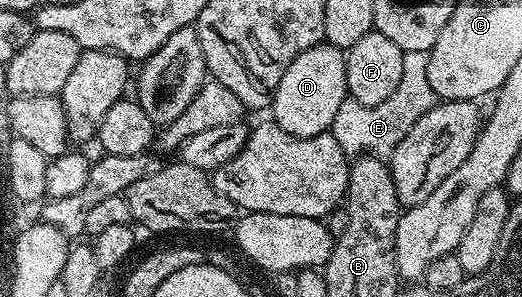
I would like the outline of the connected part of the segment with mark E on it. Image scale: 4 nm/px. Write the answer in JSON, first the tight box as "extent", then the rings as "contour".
{"extent":[332,52,439,156],"contour":[[[403,52],[403,75],[399,78],[399,86],[389,95],[384,102],[375,106],[363,106],[348,99],[344,100],[335,114],[332,134],[335,142],[343,146],[346,156],[392,156],[395,146],[403,142],[407,130],[427,114],[439,102],[435,90],[427,82],[428,55],[424,52]]]}

